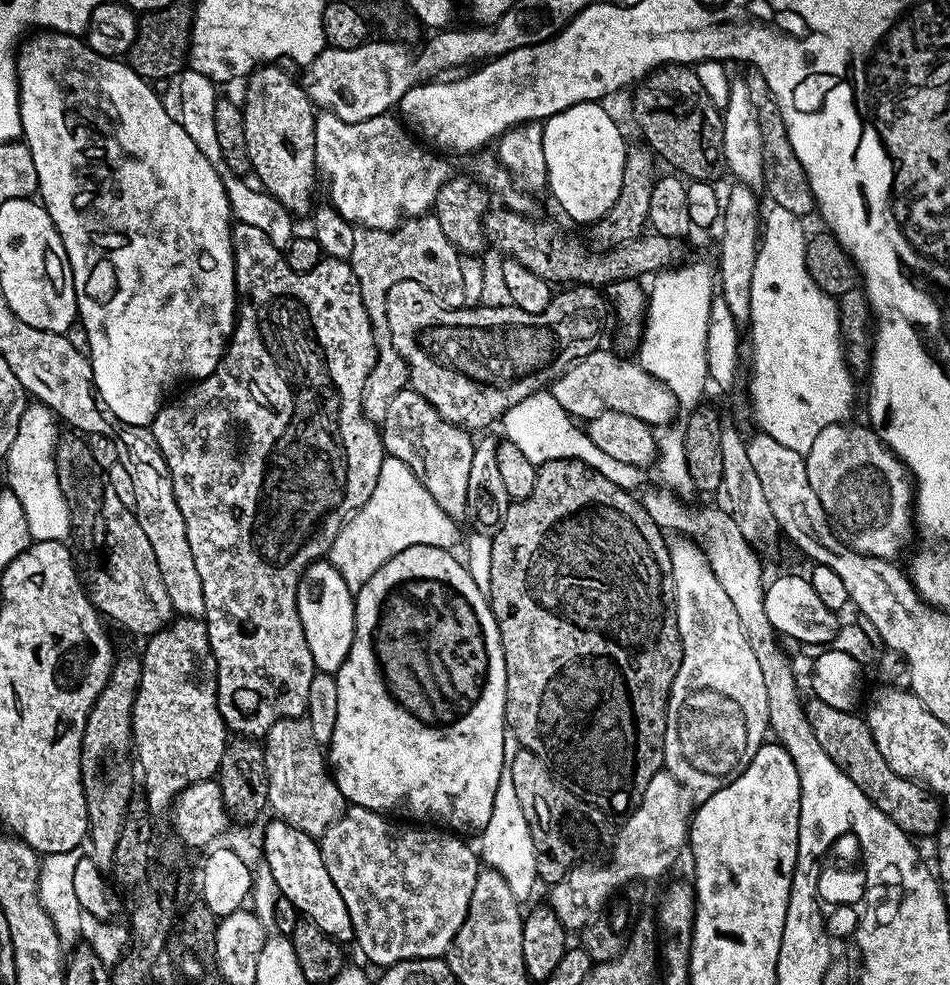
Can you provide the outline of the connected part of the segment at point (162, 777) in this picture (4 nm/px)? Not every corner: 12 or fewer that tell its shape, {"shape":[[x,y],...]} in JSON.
{"shape":[[203,619],[147,637],[132,711],[153,817],[220,771]]}

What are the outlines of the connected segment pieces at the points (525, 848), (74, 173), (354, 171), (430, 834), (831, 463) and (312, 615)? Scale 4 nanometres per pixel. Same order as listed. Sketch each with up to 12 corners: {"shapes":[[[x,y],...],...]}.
{"shapes":[[[506,770],[478,840],[516,900],[538,884],[534,838]],[[16,54],[101,404],[148,428],[236,328],[217,165],[123,59]],[[392,114],[316,117],[316,171],[354,226],[431,213],[445,157]],[[349,807],[318,843],[366,959],[440,958],[482,867]],[[826,426],[810,486],[856,552],[895,561],[914,481],[871,427]],[[331,559],[298,582],[316,671],[335,674],[356,636],[356,602]]]}

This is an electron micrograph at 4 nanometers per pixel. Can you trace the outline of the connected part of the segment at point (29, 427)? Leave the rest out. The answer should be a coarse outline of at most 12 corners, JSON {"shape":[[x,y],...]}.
{"shape":[[29,403],[6,457],[33,541],[64,542],[57,417]]}

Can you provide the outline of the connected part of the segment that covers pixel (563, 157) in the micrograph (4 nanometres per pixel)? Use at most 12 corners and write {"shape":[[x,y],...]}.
{"shape":[[600,102],[543,121],[547,191],[576,224],[618,202],[626,143]]}

